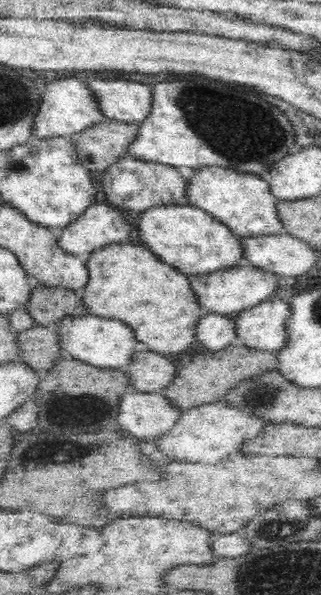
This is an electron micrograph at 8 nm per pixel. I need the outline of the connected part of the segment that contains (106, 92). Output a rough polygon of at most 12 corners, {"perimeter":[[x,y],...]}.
{"perimeter":[[92,79],[87,86],[108,120],[138,126],[152,85]]}

